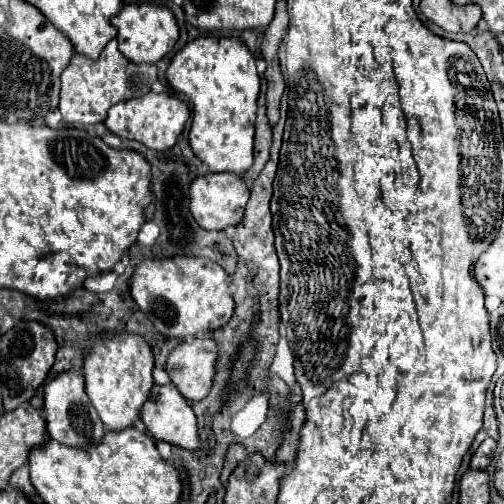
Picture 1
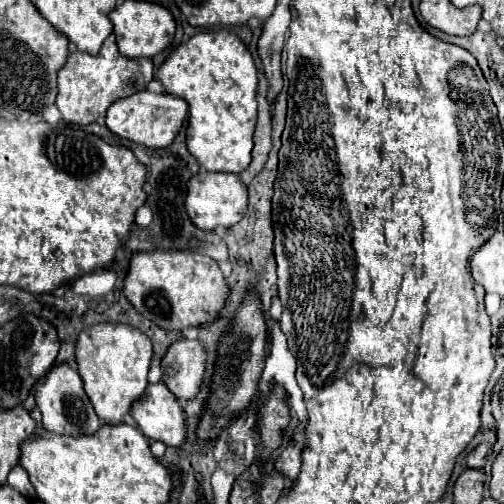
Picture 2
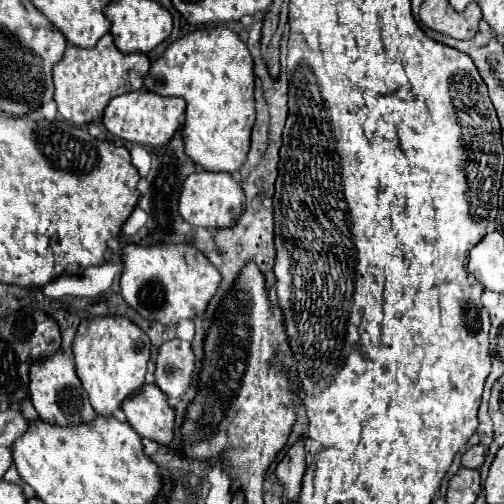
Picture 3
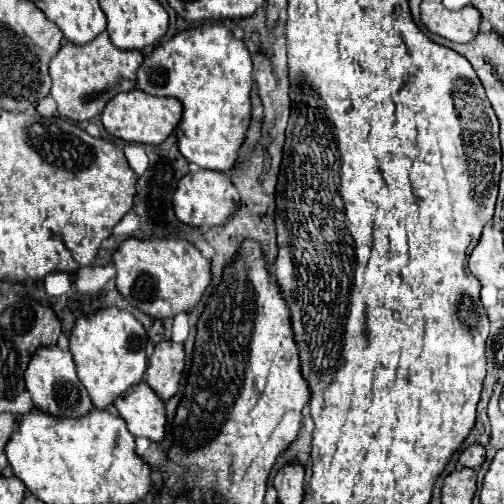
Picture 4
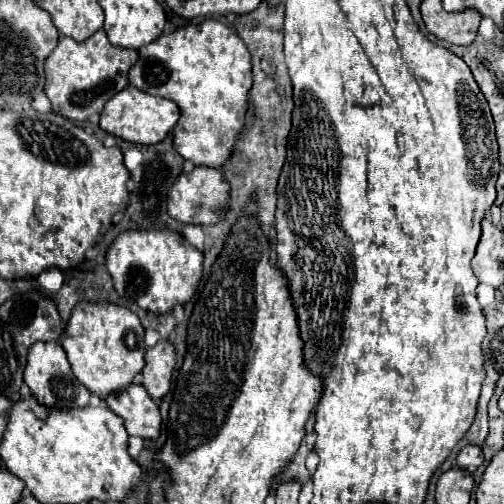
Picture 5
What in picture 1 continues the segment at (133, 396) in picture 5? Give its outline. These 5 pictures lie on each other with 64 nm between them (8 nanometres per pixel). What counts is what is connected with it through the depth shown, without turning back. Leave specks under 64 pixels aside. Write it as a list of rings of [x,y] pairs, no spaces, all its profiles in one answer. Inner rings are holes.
[[[154,384],[152,386],[148,400],[140,408],[140,420],[146,424],[148,434],[156,440],[164,440],[172,446],[180,446],[186,450],[194,450],[200,446],[196,416],[192,412],[190,404],[180,396],[180,392],[176,392],[176,388],[172,388],[172,384],[164,384],[164,386]]]

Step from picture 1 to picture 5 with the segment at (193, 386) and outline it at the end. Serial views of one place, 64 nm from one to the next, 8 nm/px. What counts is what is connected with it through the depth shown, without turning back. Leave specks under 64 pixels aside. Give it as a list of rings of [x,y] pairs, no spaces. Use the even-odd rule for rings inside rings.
[[[166,340],[156,344],[154,348],[146,350],[146,366],[142,368],[142,386],[150,394],[154,402],[160,402],[164,394],[170,390],[172,382],[172,372],[176,368],[176,352],[174,346]]]

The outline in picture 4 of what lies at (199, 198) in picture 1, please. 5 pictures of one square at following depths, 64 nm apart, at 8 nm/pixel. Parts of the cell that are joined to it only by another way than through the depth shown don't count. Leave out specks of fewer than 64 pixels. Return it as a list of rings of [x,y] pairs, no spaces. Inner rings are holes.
[[[198,170],[186,174],[172,196],[172,208],[180,222],[190,226],[220,226],[232,212],[236,212],[236,188],[232,188],[232,180],[228,174],[214,172],[214,170]]]

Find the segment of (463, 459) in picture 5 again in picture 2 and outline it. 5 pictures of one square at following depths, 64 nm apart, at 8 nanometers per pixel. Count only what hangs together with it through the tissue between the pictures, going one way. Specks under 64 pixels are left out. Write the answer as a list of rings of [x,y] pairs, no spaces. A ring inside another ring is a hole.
[[[482,442],[482,444],[478,444],[474,450],[470,450],[470,454],[466,454],[466,464],[468,464],[468,468],[478,468],[478,470],[482,470],[482,466],[484,466],[486,456],[488,456],[490,450],[492,450],[492,444],[488,444],[488,442]]]

